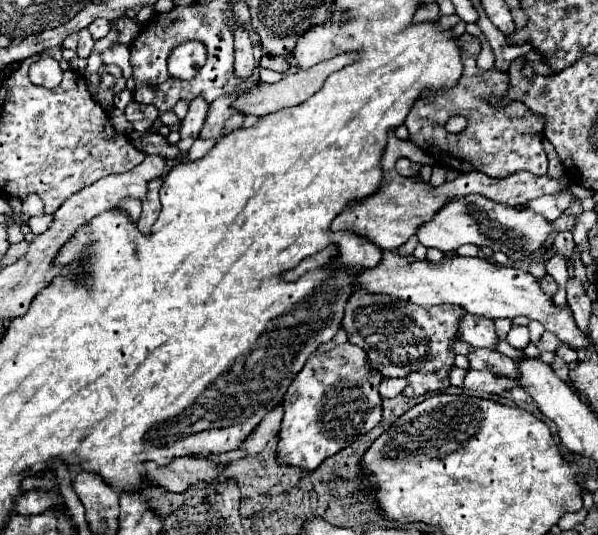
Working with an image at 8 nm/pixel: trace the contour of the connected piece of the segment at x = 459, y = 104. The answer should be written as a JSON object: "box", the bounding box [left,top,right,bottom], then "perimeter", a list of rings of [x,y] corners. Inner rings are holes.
{"box":[404,32,548,178],"perimeter":[[[464,32],[456,38],[462,50],[464,72],[458,84],[442,90],[424,90],[420,98],[412,104],[404,124],[410,132],[410,140],[432,154],[442,166],[450,166],[458,172],[480,170],[488,176],[506,178],[516,172],[530,172],[534,176],[544,176],[548,168],[548,158],[542,150],[542,118],[536,118],[528,106],[520,102],[508,102],[506,106],[494,106],[492,98],[502,104],[508,94],[508,74],[496,70],[480,70],[476,58],[480,54],[480,38]],[[460,114],[468,120],[468,126],[460,134],[446,132],[444,124],[450,116]]]}

